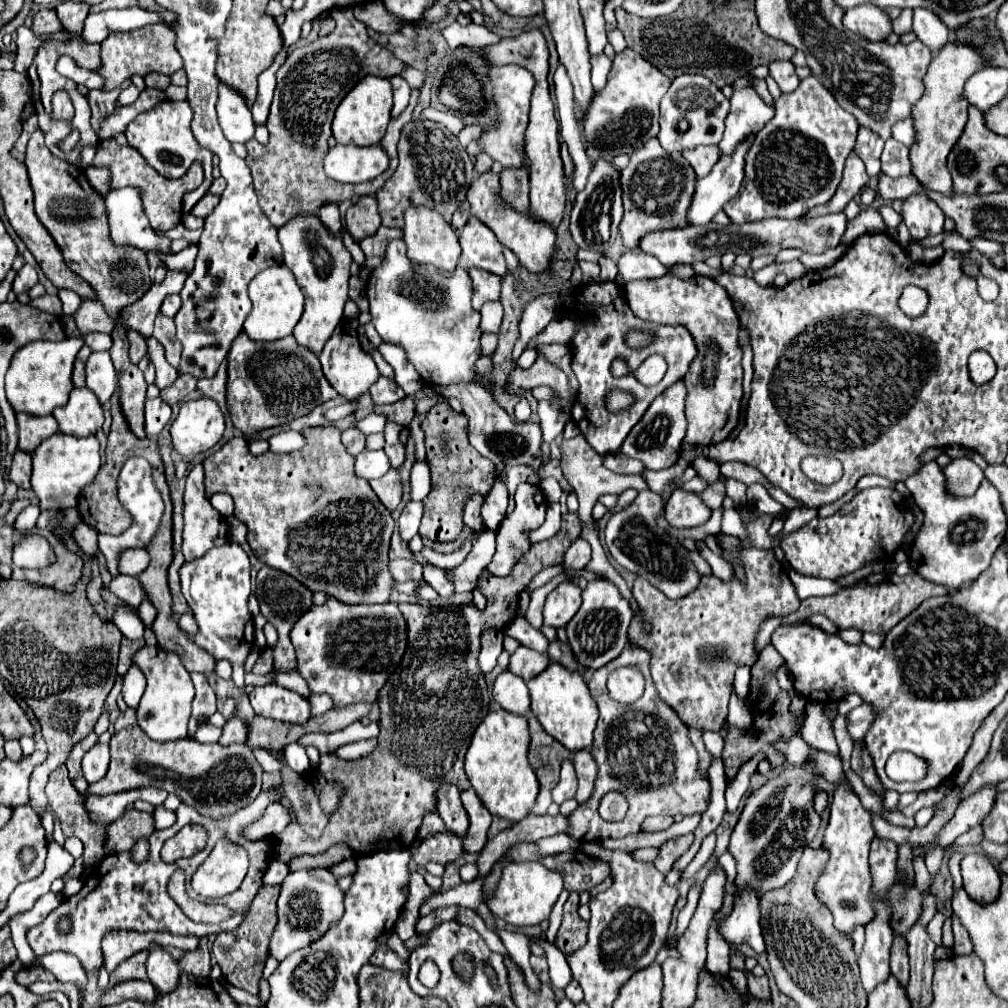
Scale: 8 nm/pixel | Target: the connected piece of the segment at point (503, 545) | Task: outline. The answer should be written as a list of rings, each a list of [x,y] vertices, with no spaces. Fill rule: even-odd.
[[[520,484],[516,490],[516,508],[514,512],[500,524],[498,534],[496,534],[496,554],[492,558],[492,562],[488,564],[488,570],[496,576],[506,576],[512,570],[514,564],[520,556],[527,552],[530,548],[530,542],[526,538],[526,534],[534,528],[540,528],[544,524],[544,516],[546,516],[546,496],[544,492],[540,492],[538,486],[532,484]]]

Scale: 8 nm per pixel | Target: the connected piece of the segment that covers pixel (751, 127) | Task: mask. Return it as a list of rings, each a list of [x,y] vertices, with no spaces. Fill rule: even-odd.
[[[754,88],[734,90],[730,104],[732,108],[726,118],[724,138],[718,144],[722,154],[734,152],[736,144],[744,140],[744,136],[762,130],[764,124],[774,116],[774,106],[766,106]]]

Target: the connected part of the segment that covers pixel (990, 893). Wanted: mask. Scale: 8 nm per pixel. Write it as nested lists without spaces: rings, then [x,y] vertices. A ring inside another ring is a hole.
[[[968,854],[962,860],[964,890],[978,904],[994,904],[1000,896],[1000,874],[984,854]]]

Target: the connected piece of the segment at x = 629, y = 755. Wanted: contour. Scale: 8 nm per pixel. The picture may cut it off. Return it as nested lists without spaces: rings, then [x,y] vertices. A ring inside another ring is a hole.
[[[624,648],[616,660],[592,672],[588,688],[600,710],[598,726],[594,730],[594,742],[590,748],[598,764],[598,780],[590,800],[580,804],[578,814],[568,816],[566,834],[578,842],[600,842],[606,838],[624,838],[628,834],[638,834],[648,816],[686,816],[694,812],[704,812],[710,798],[708,776],[696,772],[698,754],[688,740],[688,728],[684,728],[672,708],[668,708],[658,698],[658,692],[650,682],[648,654]],[[624,666],[638,668],[646,678],[644,696],[638,700],[638,714],[626,714],[628,706],[616,704],[606,690],[608,676]],[[610,790],[624,792],[630,802],[628,814],[620,822],[608,822],[598,814],[600,800]]]

